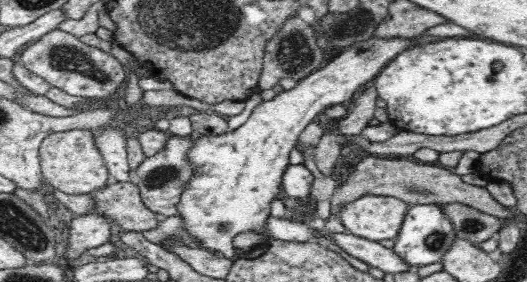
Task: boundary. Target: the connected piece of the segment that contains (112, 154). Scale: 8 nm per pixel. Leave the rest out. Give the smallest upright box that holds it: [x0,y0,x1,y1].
[93,127,132,182]

